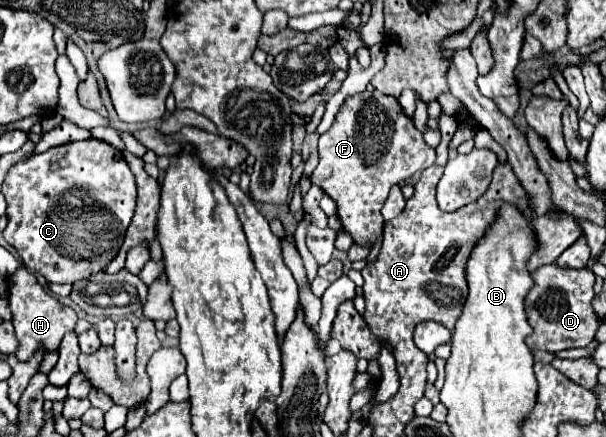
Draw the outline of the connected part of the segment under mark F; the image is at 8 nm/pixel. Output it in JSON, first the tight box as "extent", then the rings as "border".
{"extent":[311,91,435,245],"border":[[[363,91],[345,99],[331,129],[319,137],[319,165],[311,181],[337,203],[341,225],[353,241],[373,245],[383,229],[381,207],[391,187],[433,163],[435,149],[423,141],[423,135],[403,113],[397,99],[379,91]]]}

